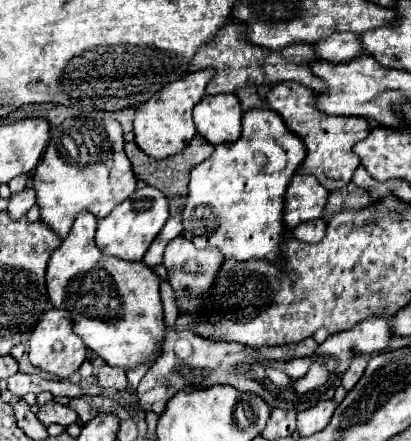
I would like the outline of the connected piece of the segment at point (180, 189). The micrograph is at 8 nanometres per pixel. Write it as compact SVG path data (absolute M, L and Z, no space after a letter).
M196 134L196 136L192 138L192 142L186 146L184 152L180 152L180 154L176 154L176 156L172 156L172 158L154 160L154 158L150 158L148 154L144 154L134 142L126 142L126 156L128 156L128 160L132 162L132 170L134 170L136 178L140 178L140 180L144 180L148 186L154 186L154 188L158 188L158 190L164 192L164 196L166 196L168 202L170 202L170 214L180 214L180 212L182 212L182 206L184 206L186 194L188 194L188 176L190 176L190 170L192 170L196 164L204 162L204 160L212 154L212 150L214 150L214 146L212 146L210 142L206 142L200 134Z

